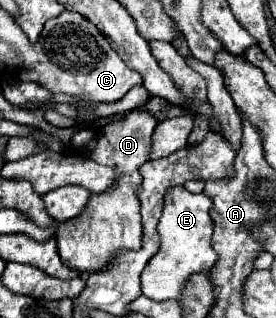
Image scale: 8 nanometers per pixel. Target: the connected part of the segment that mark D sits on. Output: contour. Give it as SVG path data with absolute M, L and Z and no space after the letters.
M135 108L123 114L123 118L109 122L97 130L99 132L97 148L89 156L99 164L117 168L117 186L113 186L105 194L91 196L87 208L79 216L67 220L65 226L61 226L61 232L57 234L57 248L63 264L69 266L71 270L77 270L79 274L101 272L109 268L109 264L119 252L139 250L143 246L141 242L143 230L141 230L141 214L139 214L141 202L137 198L137 190L143 182L139 168L145 162L149 162L151 140L157 124L159 120L151 112L143 108Z

